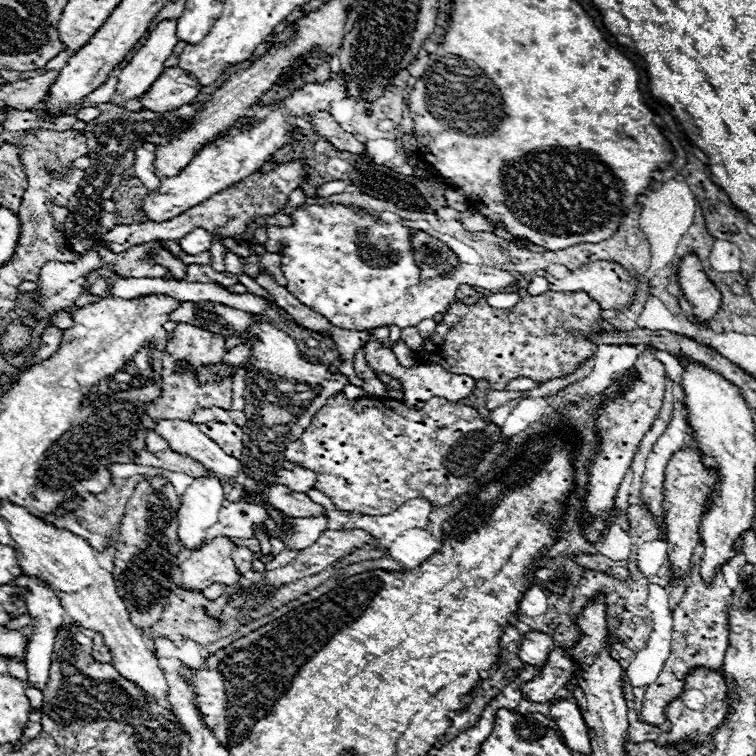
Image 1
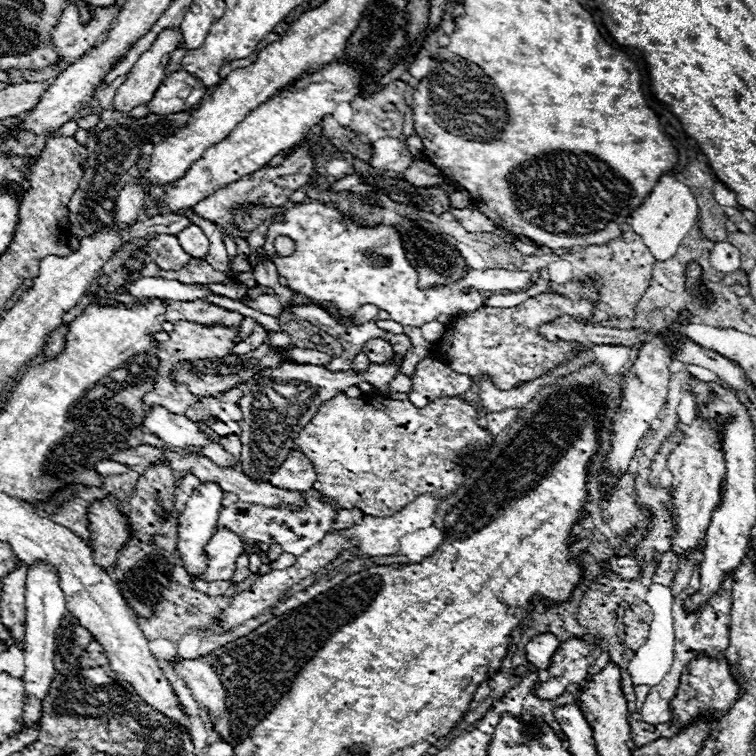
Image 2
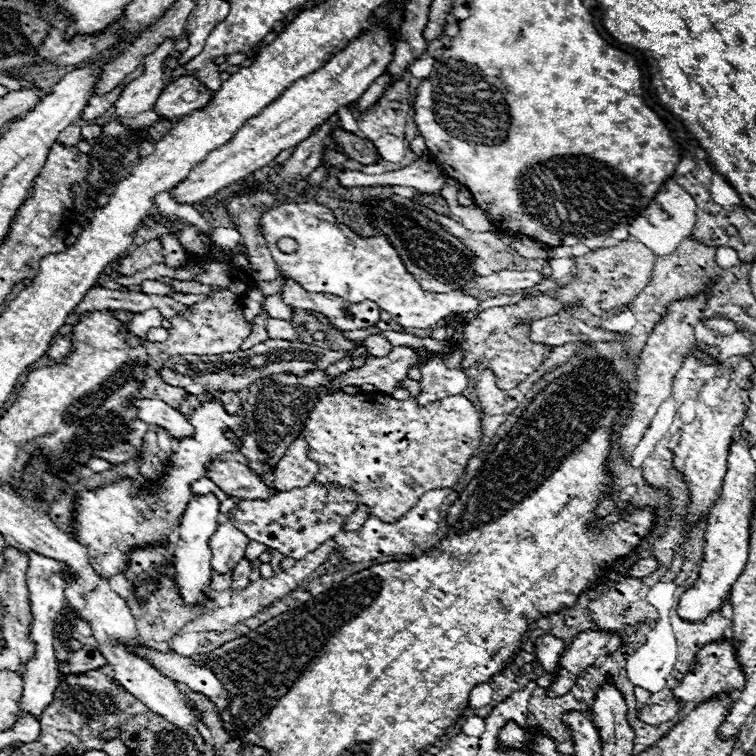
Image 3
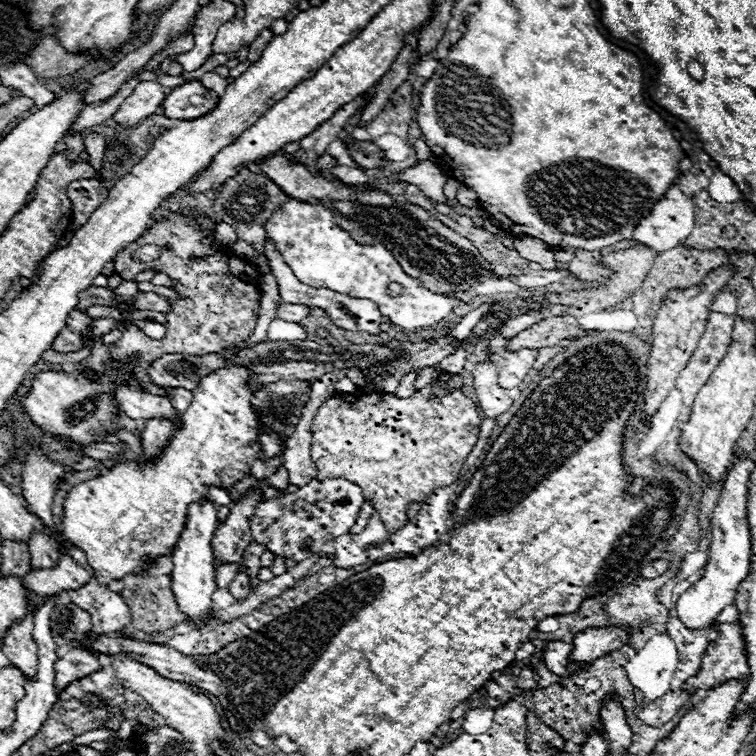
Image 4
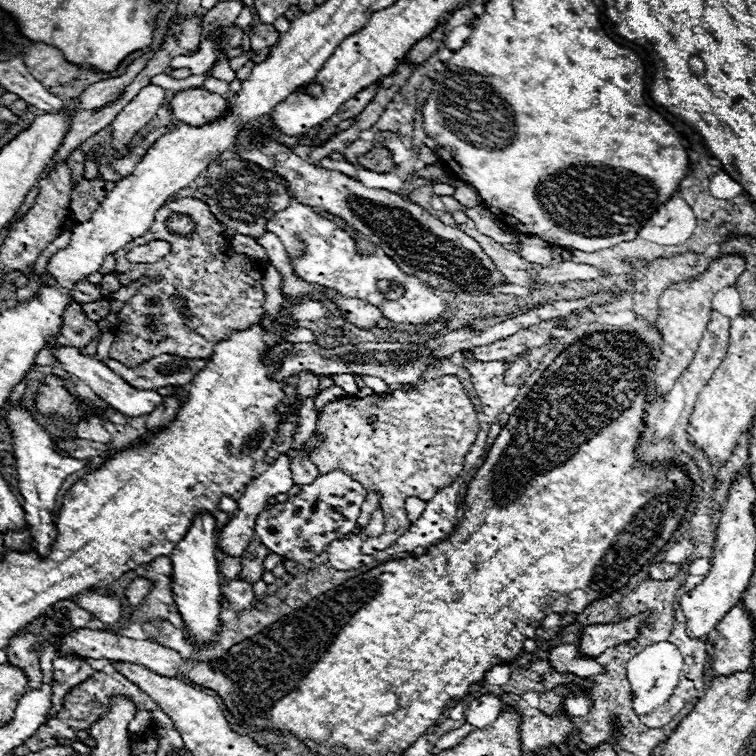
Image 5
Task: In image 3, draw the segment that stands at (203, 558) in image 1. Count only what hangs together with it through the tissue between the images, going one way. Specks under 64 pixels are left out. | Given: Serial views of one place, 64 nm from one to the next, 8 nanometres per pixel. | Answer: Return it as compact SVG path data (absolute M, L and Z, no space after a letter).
M230 520L220 524L220 528L216 528L210 540L212 570L216 574L234 570L234 566L244 558L244 550L248 544L248 536L244 536L244 532L240 532Z

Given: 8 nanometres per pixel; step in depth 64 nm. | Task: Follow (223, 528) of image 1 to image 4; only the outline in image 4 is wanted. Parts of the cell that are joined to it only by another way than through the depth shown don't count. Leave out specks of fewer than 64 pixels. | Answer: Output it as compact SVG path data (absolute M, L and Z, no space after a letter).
M344 478L312 480L294 494L260 502L250 518L250 532L254 542L264 544L270 552L294 562L302 562L314 554L320 554L322 544L328 540L348 534L358 518L362 502L364 496L360 486Z

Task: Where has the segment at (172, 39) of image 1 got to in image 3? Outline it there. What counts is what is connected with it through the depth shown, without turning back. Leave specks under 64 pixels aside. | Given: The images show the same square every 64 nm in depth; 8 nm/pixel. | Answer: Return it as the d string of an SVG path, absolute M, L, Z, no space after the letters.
M166 40L156 52L152 52L150 56L144 58L144 76L132 80L120 100L114 106L114 116L118 120L124 118L134 118L140 112L148 112L154 110L156 100L160 98L160 92L166 88L166 84L162 82L164 72L162 72L162 60L174 50L174 42L176 40Z

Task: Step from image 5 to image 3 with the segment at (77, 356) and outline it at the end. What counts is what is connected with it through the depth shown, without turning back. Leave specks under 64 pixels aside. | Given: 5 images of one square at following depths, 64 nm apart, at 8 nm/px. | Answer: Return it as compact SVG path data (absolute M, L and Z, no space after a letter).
M142 398L142 400L136 400L134 406L138 408L140 420L144 420L146 424L158 424L158 426L166 428L174 438L190 436L194 432L194 428L186 420L186 416L180 414L178 410L174 410L172 406L168 406L162 400Z

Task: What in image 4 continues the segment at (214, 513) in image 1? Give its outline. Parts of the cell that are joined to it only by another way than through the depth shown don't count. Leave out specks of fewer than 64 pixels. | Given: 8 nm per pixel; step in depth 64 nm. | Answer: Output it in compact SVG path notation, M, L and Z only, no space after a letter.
M206 500L202 504L194 502L188 508L188 520L184 526L184 532L180 534L180 540L176 542L176 548L172 552L172 592L176 596L176 602L180 604L180 612L184 612L198 628L206 626L212 618L212 594L218 590L216 586L216 560L212 552L212 536L218 528L218 516L216 516L216 504Z

